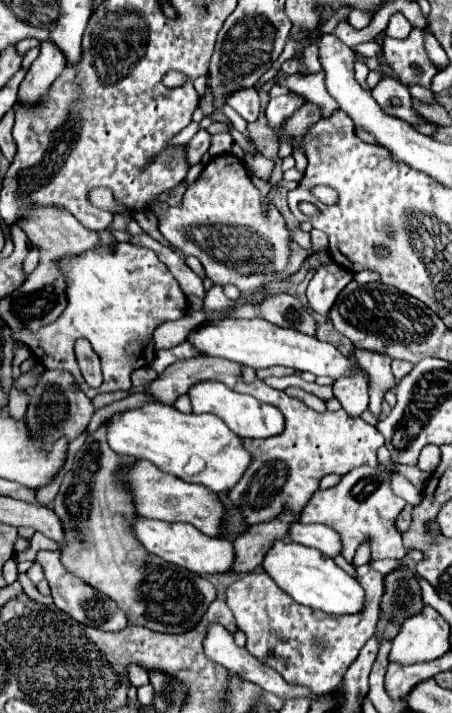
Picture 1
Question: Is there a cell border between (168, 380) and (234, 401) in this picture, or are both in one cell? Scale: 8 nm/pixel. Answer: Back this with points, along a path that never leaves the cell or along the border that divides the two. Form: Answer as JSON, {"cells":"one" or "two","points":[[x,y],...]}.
{"cells":"two","points":[[187,394],[187,391],[194,384],[204,380],[217,380],[219,383],[224,383],[226,386],[234,389]]}

